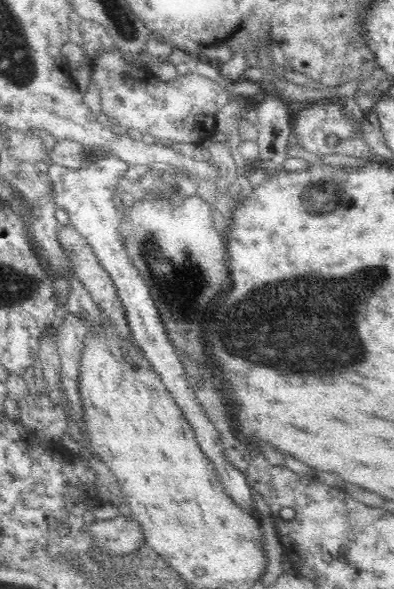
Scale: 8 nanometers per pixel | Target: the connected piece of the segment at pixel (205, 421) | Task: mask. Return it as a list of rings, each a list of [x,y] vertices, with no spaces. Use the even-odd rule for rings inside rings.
[[[117,156],[90,160],[89,163],[79,169],[71,169],[52,163],[48,166],[48,181],[51,187],[51,197],[57,204],[58,211],[63,220],[71,223],[73,227],[88,241],[93,248],[100,264],[109,272],[111,280],[117,288],[119,299],[125,308],[125,315],[131,328],[131,334],[137,340],[137,346],[142,350],[144,356],[150,361],[152,368],[158,373],[163,383],[177,405],[181,408],[184,416],[191,424],[197,437],[198,444],[204,454],[211,459],[215,465],[215,471],[219,473],[219,479],[223,481],[223,488],[245,514],[253,514],[261,510],[258,499],[253,490],[248,485],[245,473],[241,472],[229,458],[225,457],[223,445],[219,443],[219,431],[215,429],[209,417],[205,415],[203,404],[197,398],[195,390],[191,388],[189,380],[185,378],[185,368],[179,360],[177,350],[168,338],[165,326],[162,324],[161,314],[156,303],[150,294],[149,286],[143,281],[139,270],[132,264],[130,254],[125,249],[124,240],[119,236],[119,214],[121,213],[115,202],[113,195],[117,191],[117,185],[123,177],[135,174],[132,166]]]

